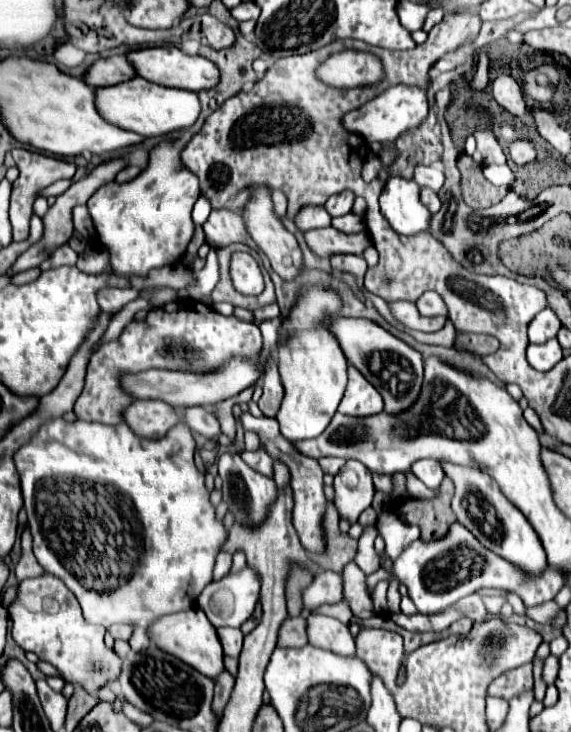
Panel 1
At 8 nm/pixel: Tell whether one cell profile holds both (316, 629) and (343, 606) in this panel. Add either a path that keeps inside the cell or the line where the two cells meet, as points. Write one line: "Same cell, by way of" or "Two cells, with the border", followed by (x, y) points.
Two cells, with the border (310, 612), (332, 616), (349, 625)

